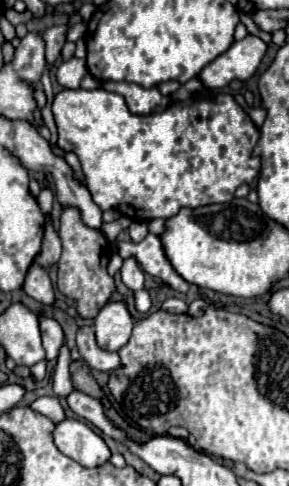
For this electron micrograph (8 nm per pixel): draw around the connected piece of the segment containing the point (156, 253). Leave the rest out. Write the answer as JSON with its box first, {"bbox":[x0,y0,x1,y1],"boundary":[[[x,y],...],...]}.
{"bbox":[116,234,190,292],"boundary":[[[148,234],[142,242],[116,242],[116,248],[122,258],[134,258],[144,272],[160,278],[170,288],[178,292],[186,292],[190,288],[190,284],[172,268],[156,234]]]}

